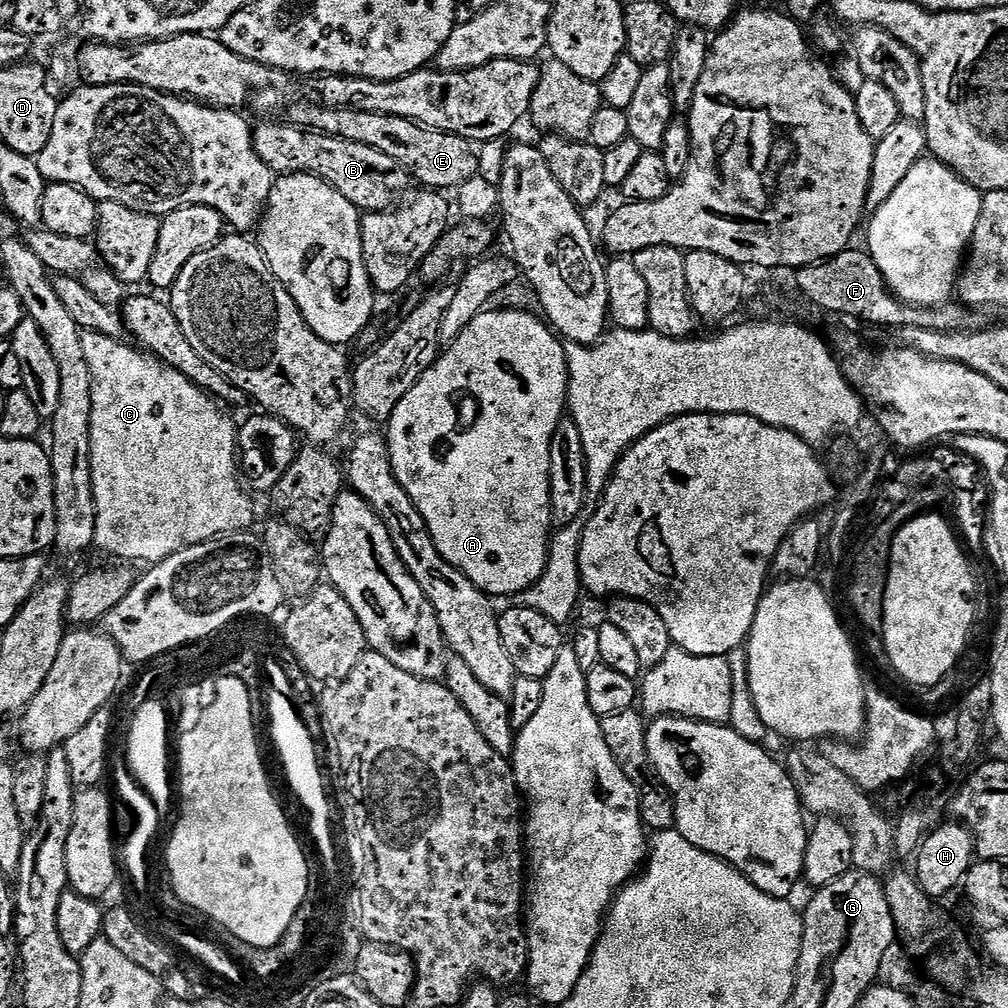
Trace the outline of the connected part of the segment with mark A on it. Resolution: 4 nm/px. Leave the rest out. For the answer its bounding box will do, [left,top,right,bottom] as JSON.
[386,308,568,598]

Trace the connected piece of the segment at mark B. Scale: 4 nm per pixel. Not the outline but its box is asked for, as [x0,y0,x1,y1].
[252,122,410,214]

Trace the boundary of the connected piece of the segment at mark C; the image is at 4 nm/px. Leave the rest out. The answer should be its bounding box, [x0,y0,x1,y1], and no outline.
[82,332,253,565]

